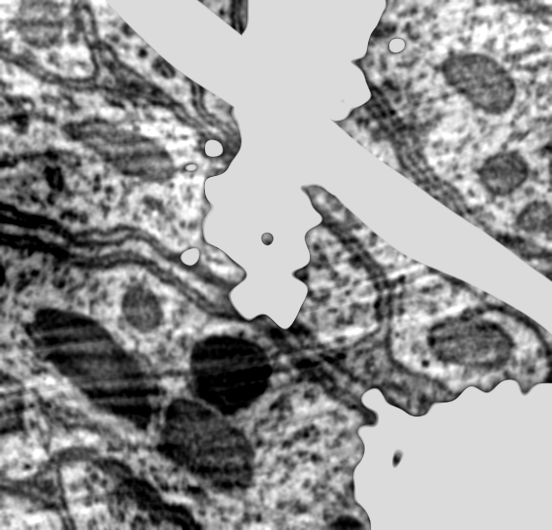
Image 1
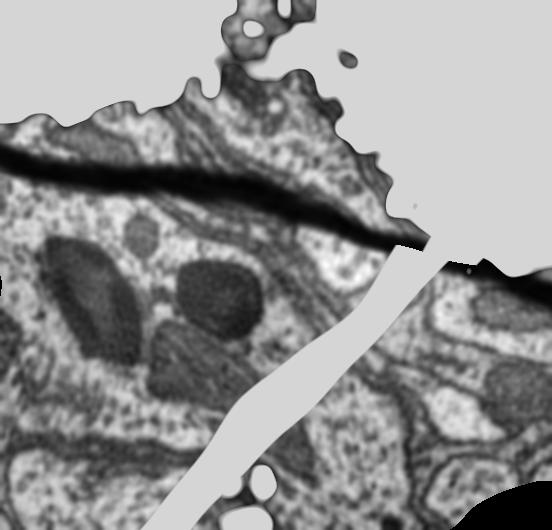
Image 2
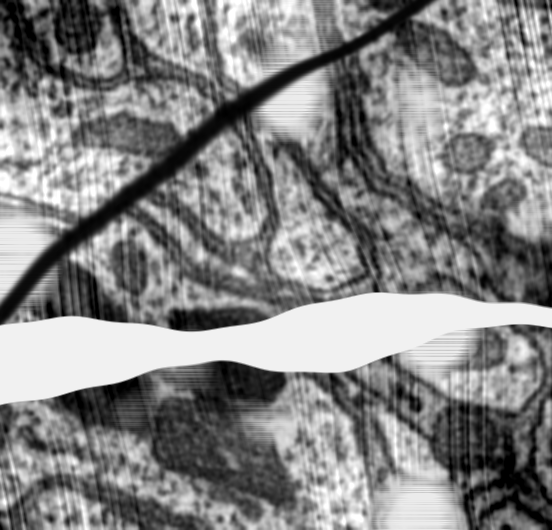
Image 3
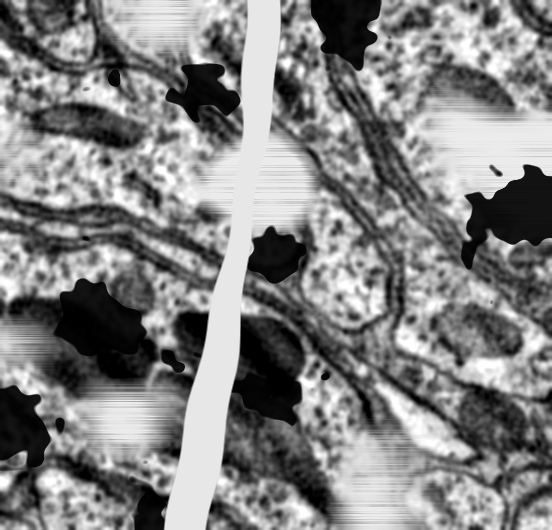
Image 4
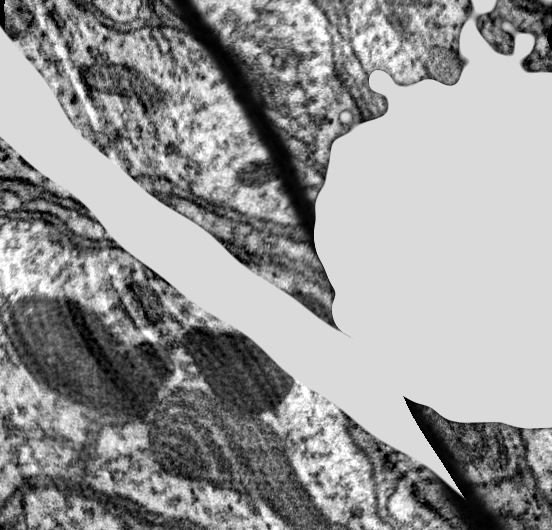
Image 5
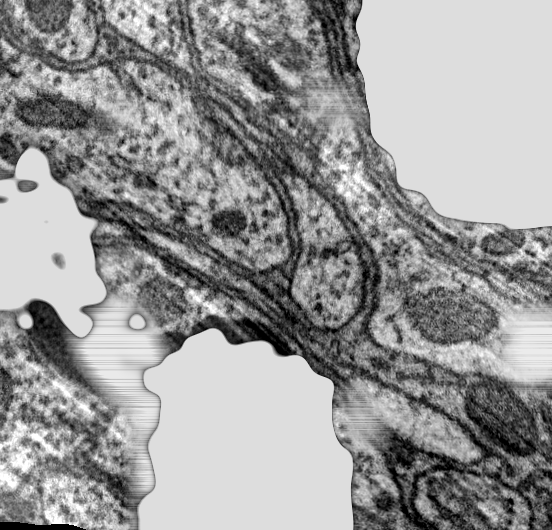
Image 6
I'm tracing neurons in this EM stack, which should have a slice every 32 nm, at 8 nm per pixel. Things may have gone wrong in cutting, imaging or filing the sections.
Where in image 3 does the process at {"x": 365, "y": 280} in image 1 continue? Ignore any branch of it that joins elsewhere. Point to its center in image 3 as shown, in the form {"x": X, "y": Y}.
{"x": 315, "y": 251}

